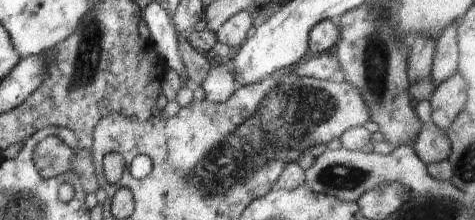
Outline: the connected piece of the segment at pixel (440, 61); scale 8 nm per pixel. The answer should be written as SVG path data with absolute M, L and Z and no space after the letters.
M458 21L454 25L446 27L442 37L437 39L433 66L430 78L435 81L435 87L451 75L457 72L458 61L458 41L456 41L456 29Z

